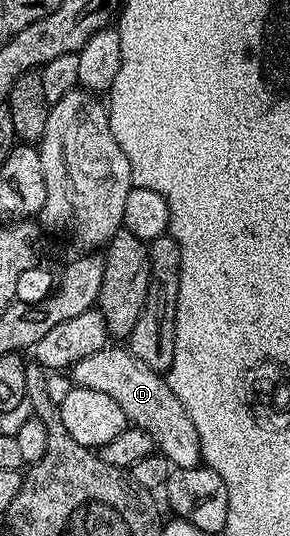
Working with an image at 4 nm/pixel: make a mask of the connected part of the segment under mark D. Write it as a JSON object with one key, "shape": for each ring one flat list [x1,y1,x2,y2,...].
{"shape":[[108,347,93,355,85,355,85,359,71,366,69,376,78,388,101,391,109,395,109,399,114,399,121,411,125,411,128,422,134,428,148,433,155,440,156,450,164,455,174,468,200,468,203,455,201,443,197,439,197,427,193,427,193,419,189,419,185,407,181,407,181,399,173,395,166,376,133,356,130,348]]}

